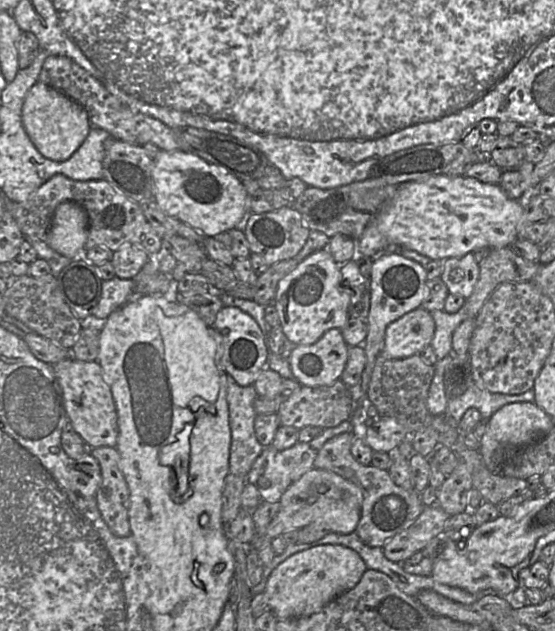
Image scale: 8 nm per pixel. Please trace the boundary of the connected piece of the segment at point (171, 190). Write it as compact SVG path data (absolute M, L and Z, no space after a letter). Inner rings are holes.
M159 150L158 155L153 160L153 200L157 203L159 208L168 216L180 220L182 223L185 223L190 227L198 230L199 232L202 232L206 237L215 237L220 233L228 232L235 228L244 231L248 215L256 214L248 213L248 193L241 180L239 180L234 174L230 173L229 171L226 171L222 167L209 163L197 155L187 153L182 150Z

